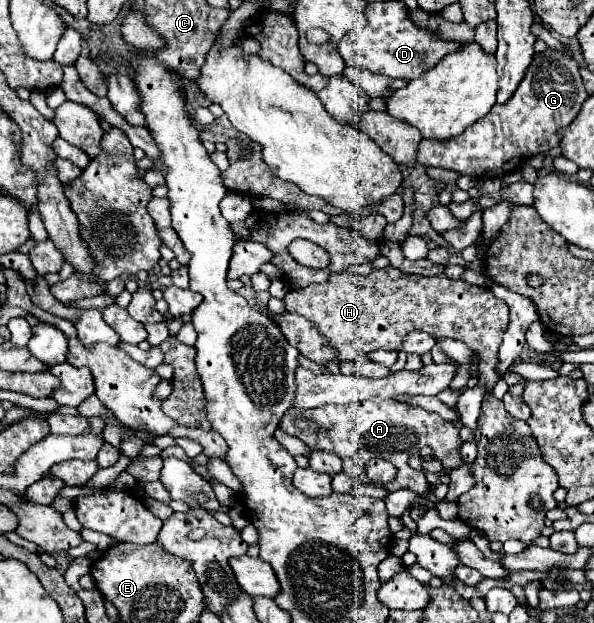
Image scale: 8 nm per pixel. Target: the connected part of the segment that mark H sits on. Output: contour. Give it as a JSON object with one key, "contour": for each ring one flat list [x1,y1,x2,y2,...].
{"contour":[[396,267,372,269,370,275,350,275,350,273,332,273,330,279,322,285,308,285,304,289,292,289,284,297,286,311,298,313,306,317,310,323,316,325,320,335,326,343,336,351,338,361,354,361,358,353,370,353,374,349,398,349,404,337,412,331,424,331,432,337,452,337,464,341,476,355,480,362,478,370,480,377,478,385,484,387,484,397,492,397,492,389,500,375,496,373,498,367,498,352,502,343,502,333,508,327,508,305,494,297,490,289,470,285,462,279,454,281,446,275,424,277,424,275,408,275]]}

